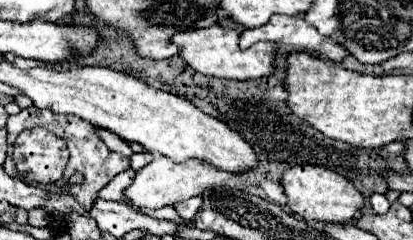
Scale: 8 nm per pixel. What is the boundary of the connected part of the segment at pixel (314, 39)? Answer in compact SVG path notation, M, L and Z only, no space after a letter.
M273 16L265 26L249 28L241 34L241 48L249 48L255 42L277 42L289 44L301 50L309 50L331 62L341 62L349 52L343 46L337 46L333 38L321 36L315 26L309 26L301 16Z

